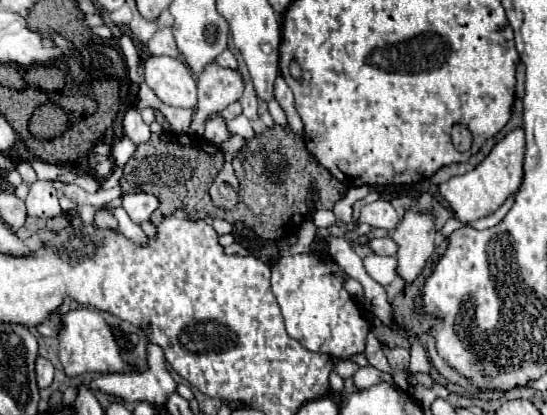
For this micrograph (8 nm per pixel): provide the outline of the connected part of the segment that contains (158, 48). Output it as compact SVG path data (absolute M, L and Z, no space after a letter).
M165 27L153 35L153 39L147 43L147 49L151 55L169 55L181 59L181 53L177 53L177 43L173 41L173 33Z

